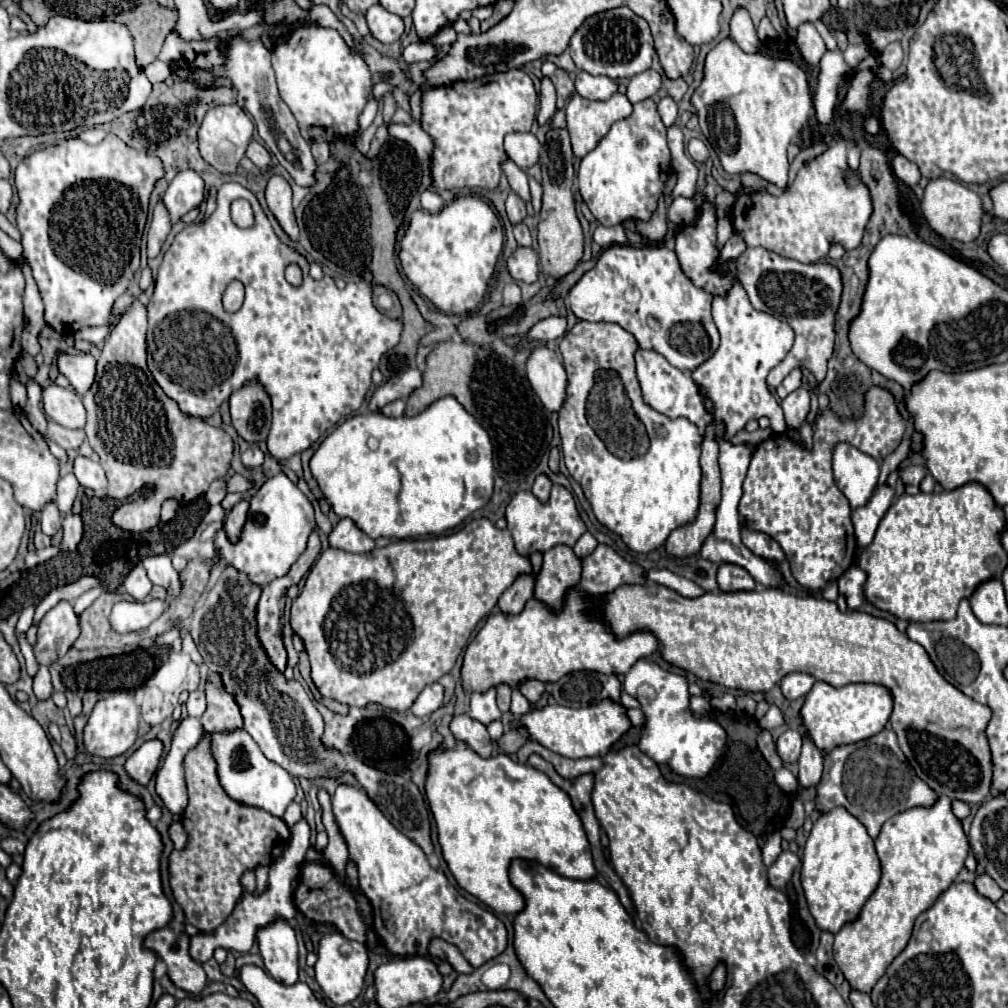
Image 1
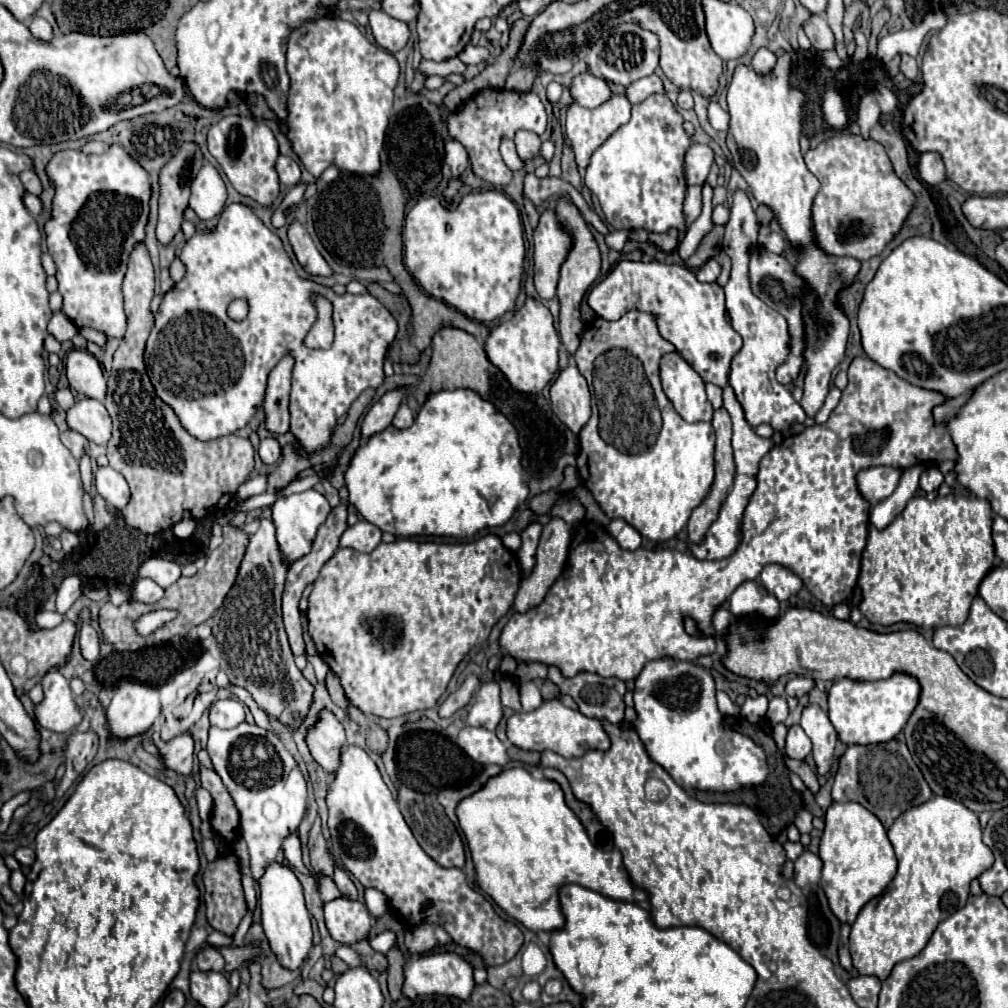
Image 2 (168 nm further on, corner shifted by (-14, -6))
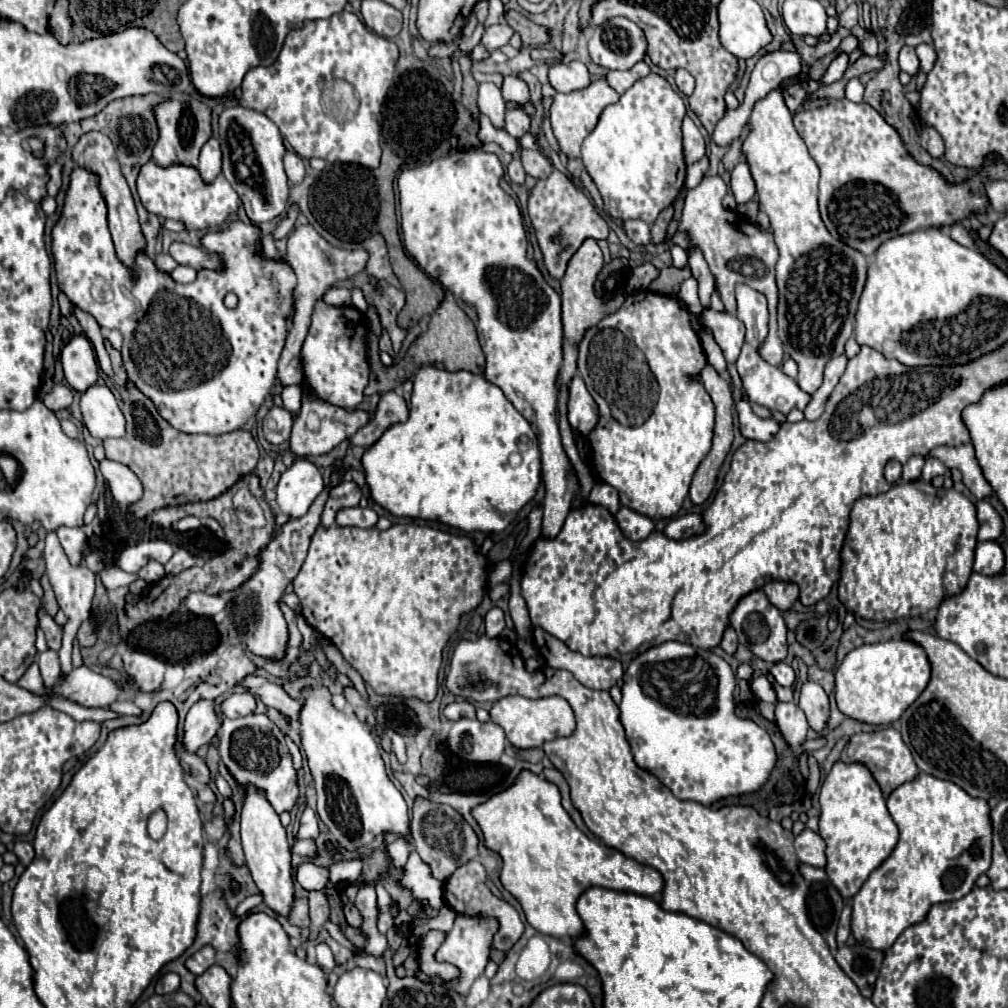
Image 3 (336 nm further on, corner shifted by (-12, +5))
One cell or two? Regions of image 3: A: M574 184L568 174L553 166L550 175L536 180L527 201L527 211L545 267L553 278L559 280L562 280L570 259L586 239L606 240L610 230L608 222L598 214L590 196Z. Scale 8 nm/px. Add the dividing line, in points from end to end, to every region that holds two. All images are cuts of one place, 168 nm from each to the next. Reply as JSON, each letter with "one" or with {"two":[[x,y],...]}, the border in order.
{"A":"one"}

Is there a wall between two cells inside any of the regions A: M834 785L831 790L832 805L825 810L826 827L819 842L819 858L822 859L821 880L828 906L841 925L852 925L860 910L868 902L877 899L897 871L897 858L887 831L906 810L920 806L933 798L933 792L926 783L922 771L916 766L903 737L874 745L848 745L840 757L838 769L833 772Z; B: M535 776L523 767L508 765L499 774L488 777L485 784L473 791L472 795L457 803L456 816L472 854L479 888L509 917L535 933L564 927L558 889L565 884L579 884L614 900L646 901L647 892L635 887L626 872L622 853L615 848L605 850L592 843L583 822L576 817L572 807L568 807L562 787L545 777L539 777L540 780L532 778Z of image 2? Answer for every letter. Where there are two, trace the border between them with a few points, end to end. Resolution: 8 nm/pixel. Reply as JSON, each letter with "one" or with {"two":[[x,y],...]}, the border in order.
{"A":{"two":[[834,801],[856,801],[860,803],[883,825],[886,831]]},"B":"one"}

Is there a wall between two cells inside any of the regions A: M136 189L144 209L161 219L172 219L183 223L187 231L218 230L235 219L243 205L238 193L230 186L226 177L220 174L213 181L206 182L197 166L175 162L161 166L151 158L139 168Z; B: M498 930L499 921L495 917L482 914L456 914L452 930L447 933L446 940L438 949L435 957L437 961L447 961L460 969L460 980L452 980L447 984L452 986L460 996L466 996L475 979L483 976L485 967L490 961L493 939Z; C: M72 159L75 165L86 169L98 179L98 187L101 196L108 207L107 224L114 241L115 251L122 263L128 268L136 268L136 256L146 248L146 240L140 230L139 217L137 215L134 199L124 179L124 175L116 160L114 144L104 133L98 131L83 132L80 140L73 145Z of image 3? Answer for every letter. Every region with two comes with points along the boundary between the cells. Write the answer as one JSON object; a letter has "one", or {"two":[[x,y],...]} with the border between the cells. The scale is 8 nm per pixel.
{"A":"one","B":"one","C":"one"}

